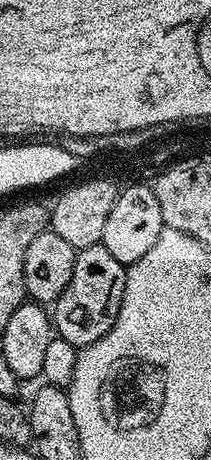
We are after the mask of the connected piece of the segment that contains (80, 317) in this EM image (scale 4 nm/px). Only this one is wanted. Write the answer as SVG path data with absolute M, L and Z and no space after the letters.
M103 242L79 248L70 285L62 289L50 311L55 334L77 349L98 341L98 337L106 337L122 305L126 285L125 270L125 264L114 261L110 249L106 249Z

